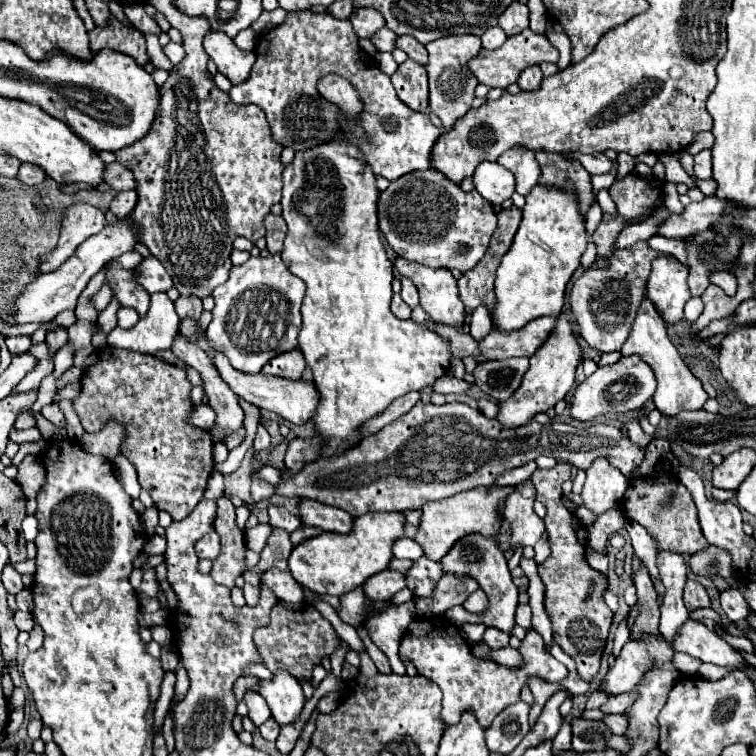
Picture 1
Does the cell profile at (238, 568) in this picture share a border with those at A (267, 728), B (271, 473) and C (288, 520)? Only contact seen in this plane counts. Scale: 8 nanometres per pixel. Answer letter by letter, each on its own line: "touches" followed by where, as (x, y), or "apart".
A: apart
B: apart
C: apart

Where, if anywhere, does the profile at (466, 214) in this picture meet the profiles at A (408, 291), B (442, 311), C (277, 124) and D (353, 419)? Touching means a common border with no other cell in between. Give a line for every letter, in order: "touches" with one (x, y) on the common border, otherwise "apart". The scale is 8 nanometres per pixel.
A: apart
B: touches (424, 263)
C: touches (410, 172)
D: touches (377, 212)

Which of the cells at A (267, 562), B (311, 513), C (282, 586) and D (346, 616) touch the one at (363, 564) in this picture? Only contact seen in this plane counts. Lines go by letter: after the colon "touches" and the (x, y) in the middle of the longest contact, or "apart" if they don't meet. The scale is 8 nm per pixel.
A: touches (288, 557)
B: touches (340, 533)
C: touches (295, 579)
D: touches (350, 591)

